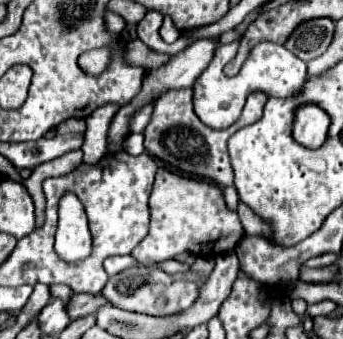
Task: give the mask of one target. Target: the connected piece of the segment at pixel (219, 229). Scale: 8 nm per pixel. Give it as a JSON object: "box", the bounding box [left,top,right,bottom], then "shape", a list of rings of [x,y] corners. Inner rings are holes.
{"box":[132,169,242,265],"shape":[[[160,169],[150,195],[150,231],[148,237],[132,251],[140,265],[154,265],[158,261],[172,259],[178,253],[190,251],[194,255],[208,255],[212,245],[212,255],[230,251],[242,237],[242,227],[238,215],[230,211],[224,203],[222,189],[212,187],[208,181],[184,179],[176,173]]]}

